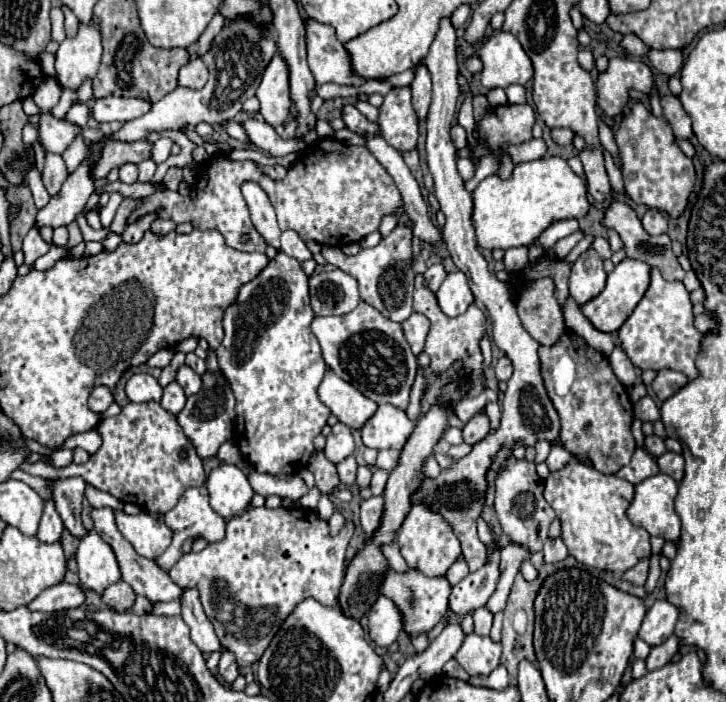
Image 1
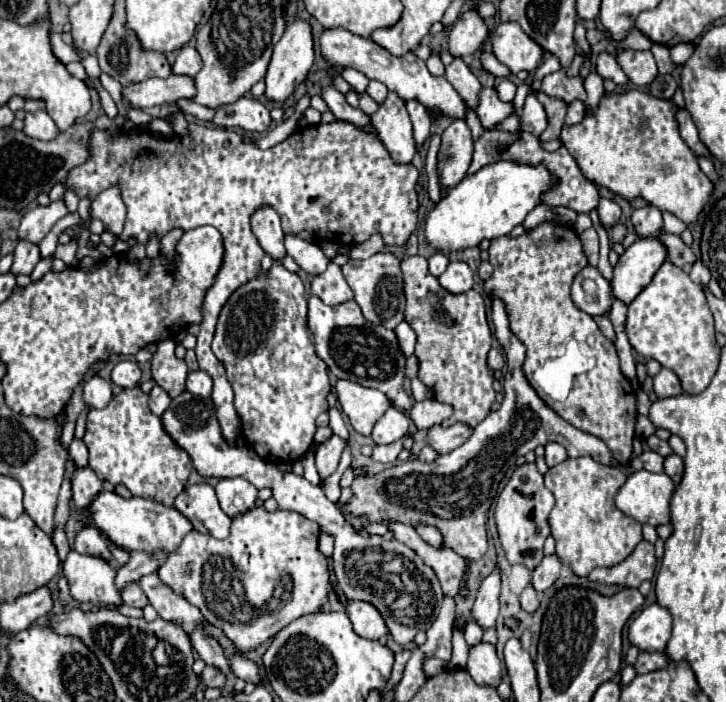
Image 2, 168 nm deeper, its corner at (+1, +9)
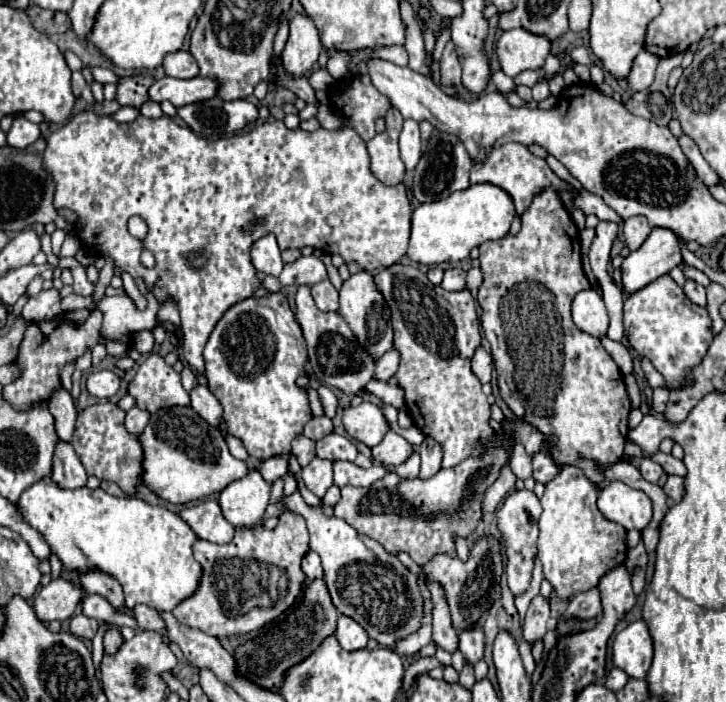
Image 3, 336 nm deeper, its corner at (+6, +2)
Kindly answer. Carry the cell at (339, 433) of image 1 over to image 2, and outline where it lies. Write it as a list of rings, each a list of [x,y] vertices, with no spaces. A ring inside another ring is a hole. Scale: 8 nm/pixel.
[[[332,435],[326,443],[322,443],[316,449],[316,469],[318,469],[318,475],[322,481],[336,471],[342,449],[344,449],[344,441],[338,435]]]

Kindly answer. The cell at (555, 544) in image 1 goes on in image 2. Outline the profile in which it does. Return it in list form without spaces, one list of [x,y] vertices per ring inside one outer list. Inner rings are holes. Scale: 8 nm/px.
[[[544,557],[542,563],[532,571],[532,587],[536,589],[536,593],[544,593],[546,589],[550,589],[554,585],[554,581],[560,577],[560,569],[562,563],[558,563],[558,557]]]

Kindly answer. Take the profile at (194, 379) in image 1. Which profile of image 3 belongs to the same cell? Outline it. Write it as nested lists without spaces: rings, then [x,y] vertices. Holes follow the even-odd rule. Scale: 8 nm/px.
[[[199,384],[197,388],[193,388],[193,390],[189,392],[189,396],[191,396],[191,408],[193,408],[203,420],[207,420],[209,424],[217,426],[219,420],[223,418],[223,408],[221,408],[219,400],[211,394],[211,390],[209,390],[207,386],[201,386],[201,384]]]

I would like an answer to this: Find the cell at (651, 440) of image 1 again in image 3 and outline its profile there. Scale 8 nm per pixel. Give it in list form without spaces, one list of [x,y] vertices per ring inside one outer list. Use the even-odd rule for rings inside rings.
[[[655,452],[649,456],[653,462],[661,464],[661,468],[665,470],[665,474],[677,474],[677,476],[685,476],[687,470],[685,470],[685,464],[677,458],[673,458],[671,454],[665,454],[665,452]]]

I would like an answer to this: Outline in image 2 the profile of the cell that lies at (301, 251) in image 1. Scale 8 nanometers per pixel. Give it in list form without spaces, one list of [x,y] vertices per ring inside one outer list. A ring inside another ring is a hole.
[[[288,235],[286,237],[286,251],[288,255],[298,263],[298,267],[310,275],[320,275],[322,271],[326,271],[328,265],[328,257],[324,255],[324,251],[310,241],[304,241],[296,235]]]

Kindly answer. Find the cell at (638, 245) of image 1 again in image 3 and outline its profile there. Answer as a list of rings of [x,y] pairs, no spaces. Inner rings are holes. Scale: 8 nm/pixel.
[[[681,262],[681,270],[685,272],[685,278],[689,278],[689,280],[693,280],[693,282],[697,282],[701,286],[707,286],[709,284],[709,278],[701,270],[697,270],[693,266],[687,266],[685,262]]]

